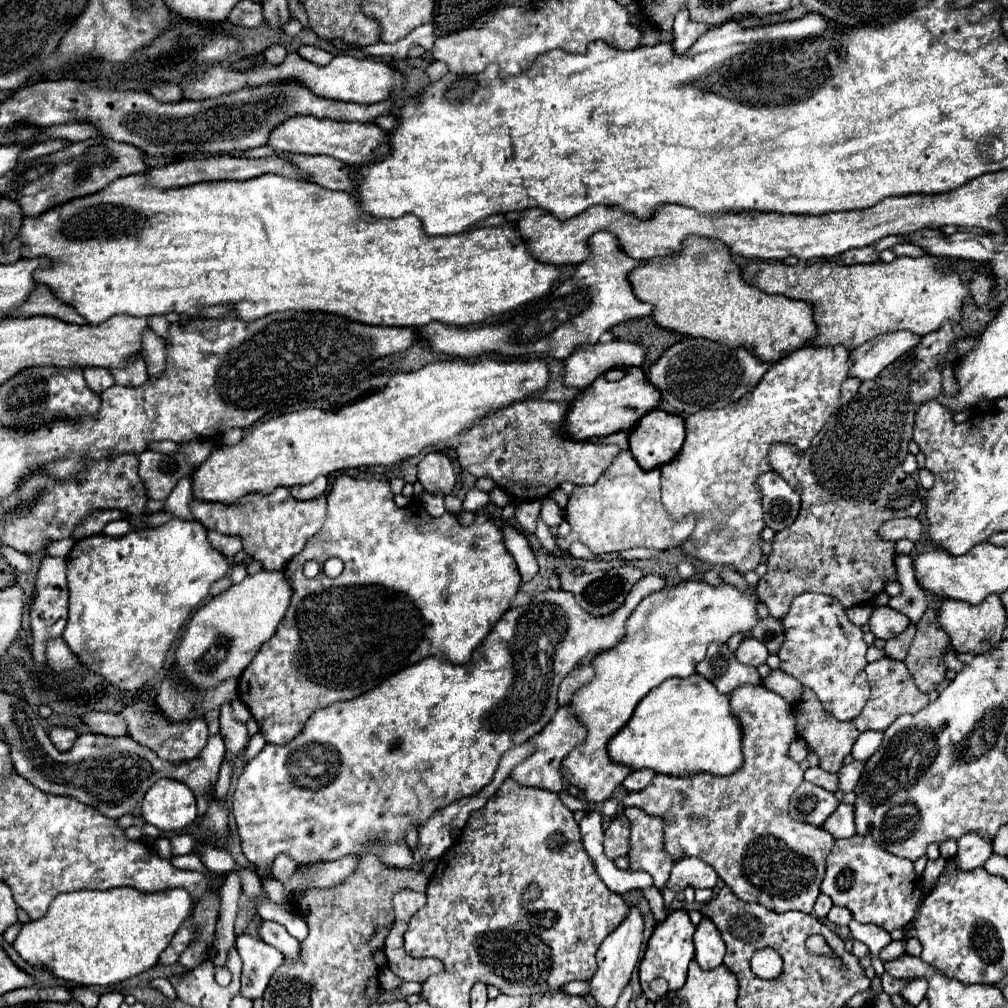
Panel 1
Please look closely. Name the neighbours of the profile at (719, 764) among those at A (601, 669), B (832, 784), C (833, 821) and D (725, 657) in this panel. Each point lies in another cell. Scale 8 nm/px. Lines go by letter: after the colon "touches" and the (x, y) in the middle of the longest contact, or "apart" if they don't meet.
A: touches (632, 714)
B: apart
C: apart
D: touches (711, 682)

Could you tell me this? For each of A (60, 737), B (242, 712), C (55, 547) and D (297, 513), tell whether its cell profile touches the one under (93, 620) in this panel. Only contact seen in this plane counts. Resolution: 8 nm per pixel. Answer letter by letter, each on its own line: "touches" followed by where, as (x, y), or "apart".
A: apart
B: apart
C: touches (70, 549)
D: touches (202, 523)

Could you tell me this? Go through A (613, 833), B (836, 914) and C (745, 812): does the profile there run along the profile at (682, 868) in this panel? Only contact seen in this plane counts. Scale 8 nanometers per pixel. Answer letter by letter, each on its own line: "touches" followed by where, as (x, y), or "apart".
A: apart
B: apart
C: touches (703, 860)

